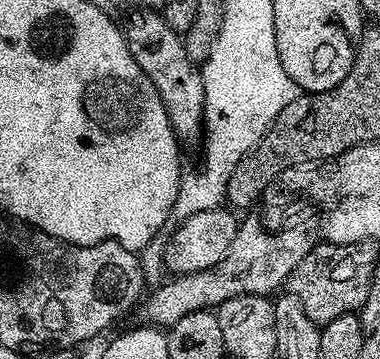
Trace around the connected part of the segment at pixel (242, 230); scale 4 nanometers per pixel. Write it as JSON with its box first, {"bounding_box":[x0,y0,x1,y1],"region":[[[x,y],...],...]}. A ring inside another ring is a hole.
{"bounding_box":[142,218,313,329],"region":[[[258,218],[242,220],[233,237],[233,245],[229,245],[229,253],[225,253],[225,257],[221,257],[217,265],[209,265],[209,269],[201,269],[197,273],[168,278],[151,296],[146,296],[147,304],[146,299],[142,304],[143,315],[147,318],[144,320],[160,329],[170,329],[174,323],[181,321],[181,317],[217,309],[233,297],[270,296],[271,291],[278,292],[286,284],[293,269],[297,269],[297,265],[305,261],[313,246],[309,232],[302,231],[299,227],[285,227],[268,229]]]}

